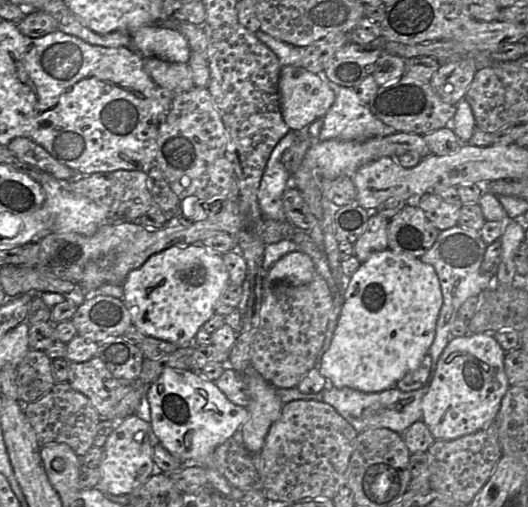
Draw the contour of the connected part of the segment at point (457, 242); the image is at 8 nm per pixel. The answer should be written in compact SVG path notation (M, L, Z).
M459 224L439 232L434 245L420 257L422 262L432 265L439 278L443 304L436 325L436 334L428 354L432 357L431 378L436 370L437 362L451 340L451 328L458 318L458 310L470 296L479 295L490 285L497 285L496 276L492 277L481 268L487 244L480 232Z

